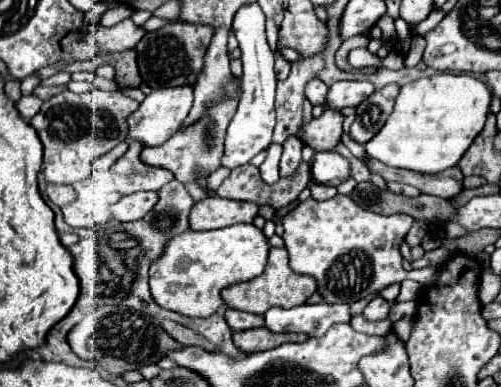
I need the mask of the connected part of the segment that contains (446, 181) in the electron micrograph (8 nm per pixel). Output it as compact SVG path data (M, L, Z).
M367 156L365 166L371 174L379 174L385 182L403 182L419 188L423 194L433 194L439 198L455 198L463 190L463 172L459 166L447 168L447 172L439 172L435 176L411 172L411 170L399 170L381 164L379 160Z

